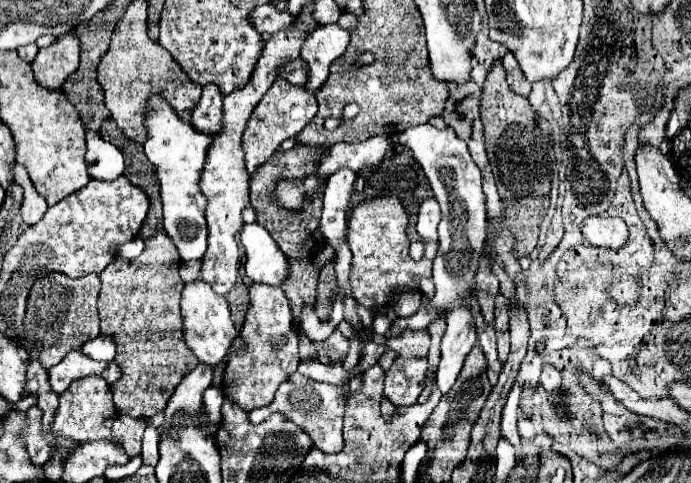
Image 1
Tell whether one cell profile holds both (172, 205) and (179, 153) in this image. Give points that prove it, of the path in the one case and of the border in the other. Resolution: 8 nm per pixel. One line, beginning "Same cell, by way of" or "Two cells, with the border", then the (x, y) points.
Same cell, by way of (177, 164)

